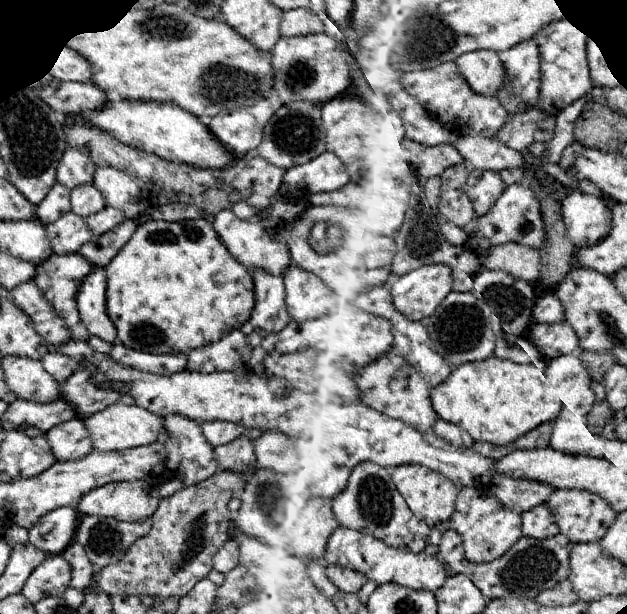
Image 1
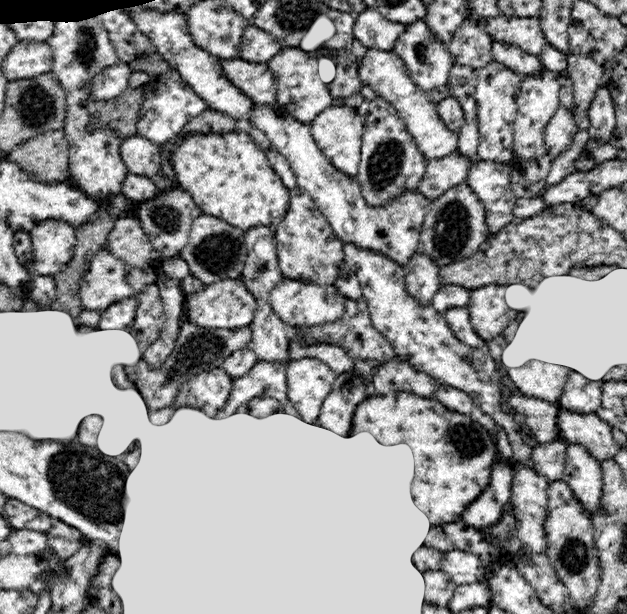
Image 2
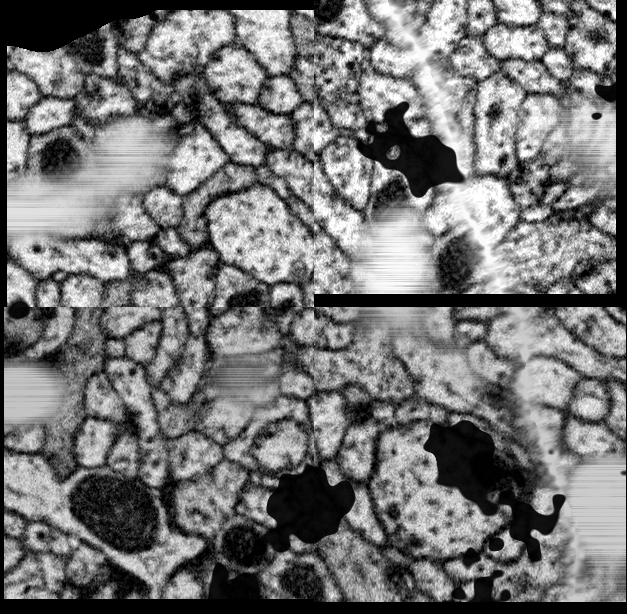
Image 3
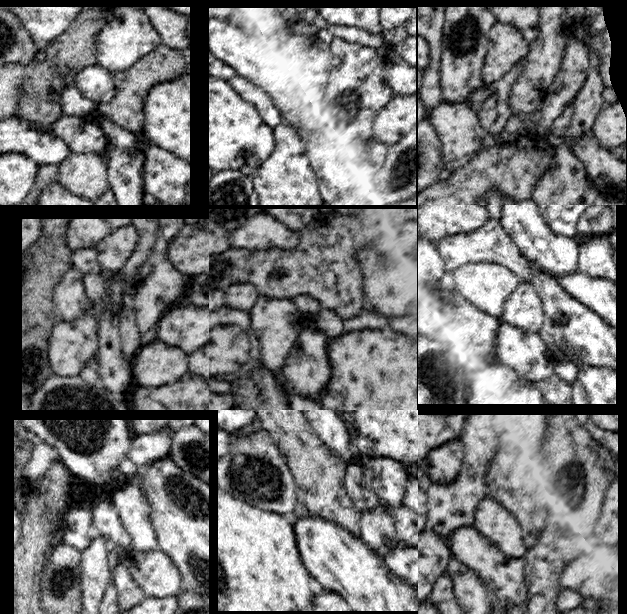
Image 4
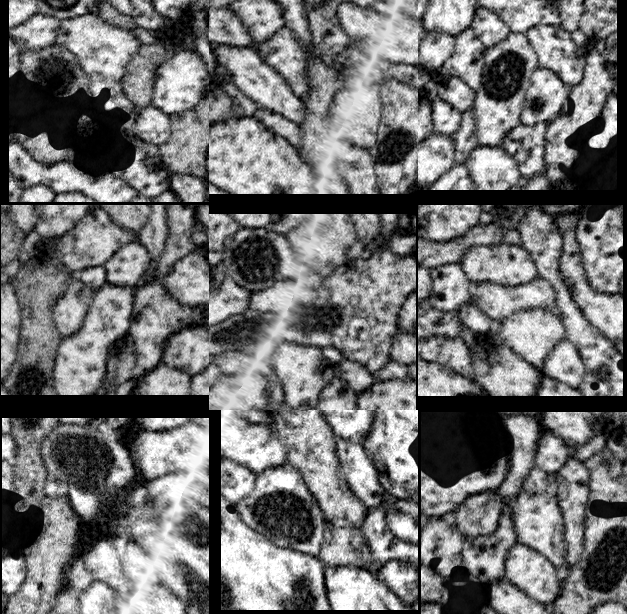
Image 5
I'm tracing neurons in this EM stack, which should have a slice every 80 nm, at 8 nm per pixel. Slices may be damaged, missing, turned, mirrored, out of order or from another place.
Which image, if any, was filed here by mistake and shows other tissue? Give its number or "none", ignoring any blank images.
none

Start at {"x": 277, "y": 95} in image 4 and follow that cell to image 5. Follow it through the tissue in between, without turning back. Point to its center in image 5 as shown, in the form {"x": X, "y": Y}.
{"x": 248, "y": 70}

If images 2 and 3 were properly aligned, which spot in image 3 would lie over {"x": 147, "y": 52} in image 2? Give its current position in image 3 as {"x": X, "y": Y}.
{"x": 170, "y": 103}

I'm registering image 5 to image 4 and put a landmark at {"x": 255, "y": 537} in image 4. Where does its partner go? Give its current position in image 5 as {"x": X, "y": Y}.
{"x": 275, "y": 575}

